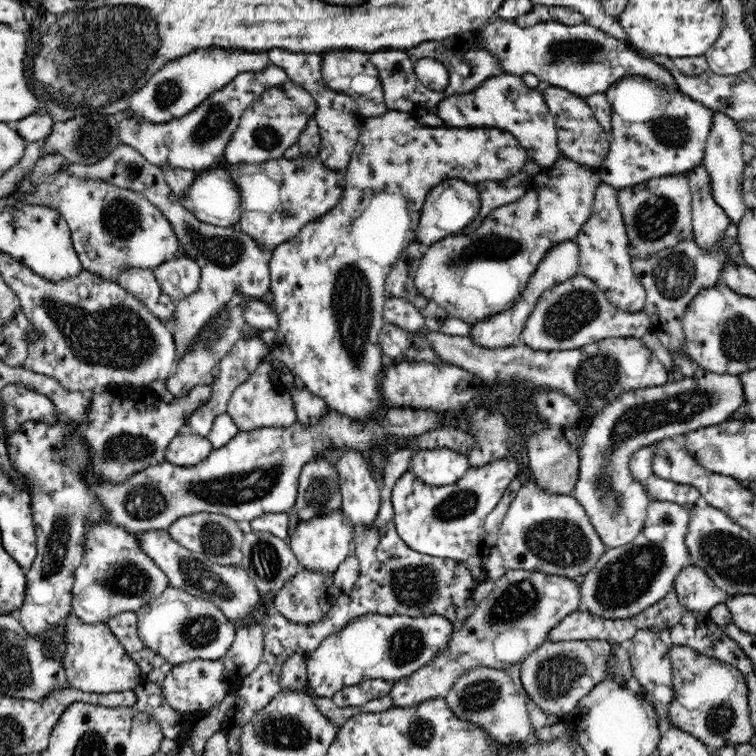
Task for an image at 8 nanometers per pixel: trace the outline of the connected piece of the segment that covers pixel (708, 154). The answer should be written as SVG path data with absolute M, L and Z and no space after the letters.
M716 111L714 122L711 124L710 134L708 135L705 155L702 165L706 169L706 174L710 177L710 191L712 199L730 219L730 224L738 224L744 213L748 210L743 197L743 178L745 171L744 160L742 159L742 144L744 139L742 133L728 115Z

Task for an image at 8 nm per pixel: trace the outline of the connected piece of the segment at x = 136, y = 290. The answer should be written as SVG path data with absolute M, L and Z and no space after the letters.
M152 269L124 270L118 276L117 284L126 292L136 295L158 319L167 322L175 321L176 304L170 296L160 291L160 285L155 280Z

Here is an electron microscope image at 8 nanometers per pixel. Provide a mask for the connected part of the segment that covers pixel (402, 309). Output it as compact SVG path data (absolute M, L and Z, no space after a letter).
M390 297L385 301L383 319L408 331L420 330L425 326L422 312L404 298Z

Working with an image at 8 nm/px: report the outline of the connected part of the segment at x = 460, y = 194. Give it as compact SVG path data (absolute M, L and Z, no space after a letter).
M462 179L442 181L425 199L419 218L416 240L420 242L421 246L430 247L444 238L457 236L478 216L480 207L480 193L475 185Z

